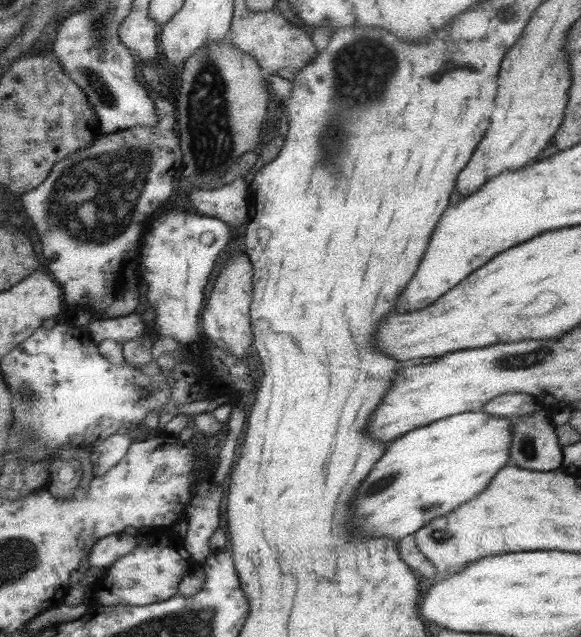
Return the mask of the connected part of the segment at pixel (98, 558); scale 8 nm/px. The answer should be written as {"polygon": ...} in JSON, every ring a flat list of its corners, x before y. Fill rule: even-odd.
{"polygon":[[131,530,103,537,92,546,87,562,91,568,107,568,121,556,131,553,139,544,138,540]]}

